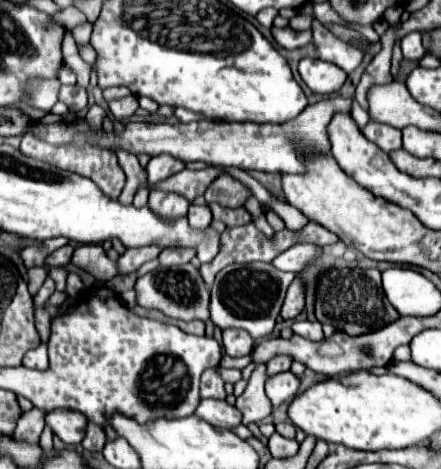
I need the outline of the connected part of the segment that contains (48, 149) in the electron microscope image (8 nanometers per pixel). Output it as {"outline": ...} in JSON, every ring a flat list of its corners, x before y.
{"outline":[[25,134,23,140,21,140,21,146,19,150,29,156,29,158,37,158,37,160,43,160,43,162,49,162,53,166,61,166,61,170,73,170,85,178,91,178,97,186,101,186,101,192,103,194,109,194,109,198,119,198,123,186,125,186,125,174,121,170,121,166,117,164,117,156,115,152,109,152,109,150,101,150,97,146,83,146,83,148,77,148,77,146,49,146,41,140,37,140,33,134]]}

